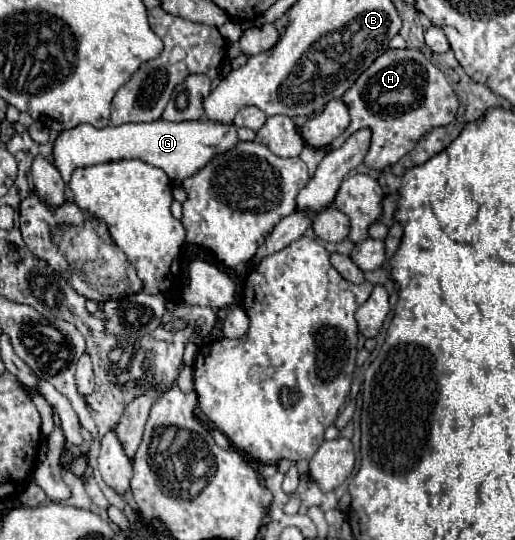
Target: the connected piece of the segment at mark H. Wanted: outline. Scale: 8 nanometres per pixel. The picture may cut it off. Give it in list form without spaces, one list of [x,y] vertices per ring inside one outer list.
[[[385,50],[357,80],[355,84],[345,92],[343,102],[349,108],[349,116],[351,116],[351,124],[349,128],[331,144],[331,148],[341,148],[341,144],[357,130],[361,128],[369,128],[371,130],[371,144],[369,150],[365,154],[365,164],[385,170],[391,164],[395,164],[399,158],[403,158],[405,154],[409,154],[419,140],[433,128],[437,126],[447,126],[455,120],[457,114],[457,96],[451,88],[451,84],[447,82],[447,78],[443,76],[443,72],[427,58],[423,56],[419,50]]]

